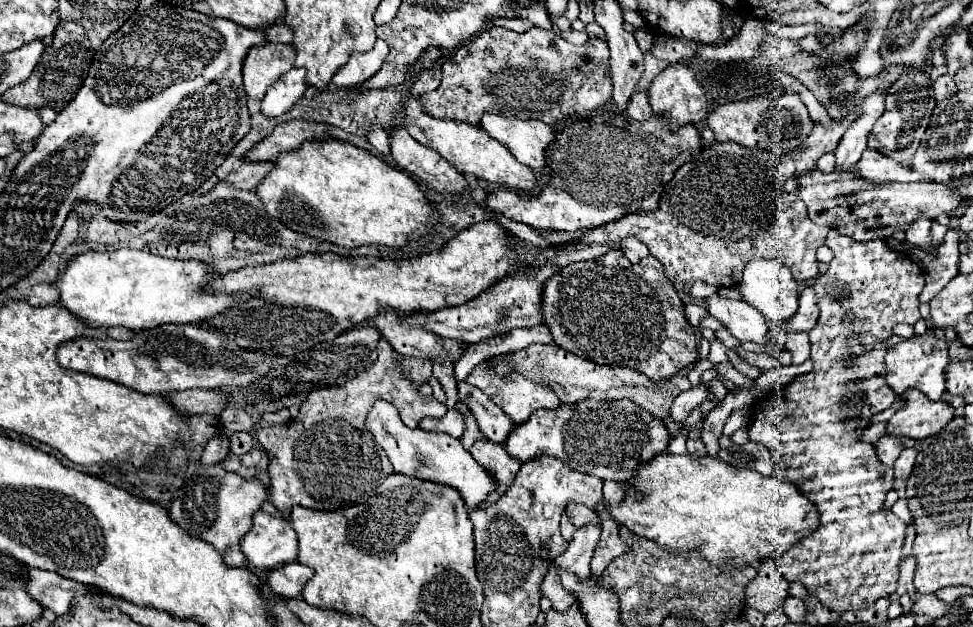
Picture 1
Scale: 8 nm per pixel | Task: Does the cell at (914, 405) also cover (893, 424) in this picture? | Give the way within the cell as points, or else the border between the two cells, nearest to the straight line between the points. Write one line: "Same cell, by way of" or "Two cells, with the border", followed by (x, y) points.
Same cell, by way of (905, 415)

